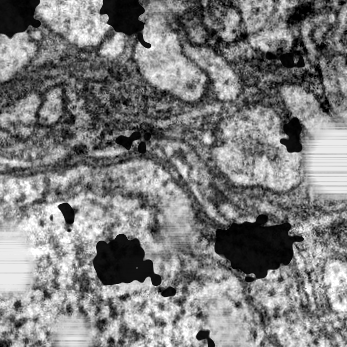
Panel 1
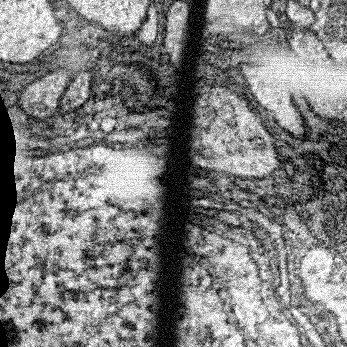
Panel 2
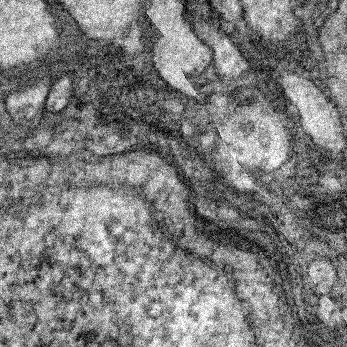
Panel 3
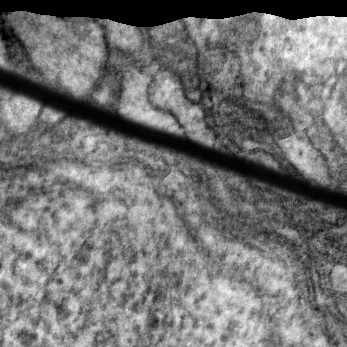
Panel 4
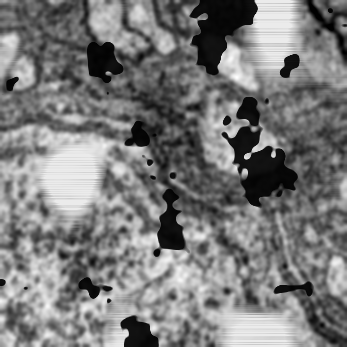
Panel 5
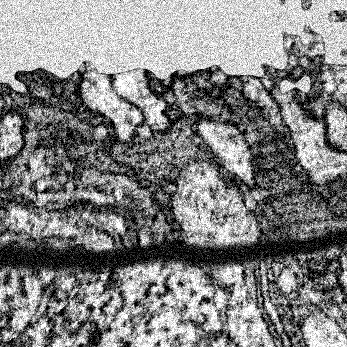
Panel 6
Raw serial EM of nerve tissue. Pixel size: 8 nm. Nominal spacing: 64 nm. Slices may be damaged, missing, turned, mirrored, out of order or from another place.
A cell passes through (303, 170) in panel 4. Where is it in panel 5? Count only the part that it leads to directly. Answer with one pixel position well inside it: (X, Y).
(231, 58)

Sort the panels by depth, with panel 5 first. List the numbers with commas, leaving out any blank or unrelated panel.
5, 6, 4, 2, 1, 3

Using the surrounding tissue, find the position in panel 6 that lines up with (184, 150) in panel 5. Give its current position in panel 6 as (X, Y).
(165, 222)

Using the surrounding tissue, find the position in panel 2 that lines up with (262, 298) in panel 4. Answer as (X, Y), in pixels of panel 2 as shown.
(219, 275)

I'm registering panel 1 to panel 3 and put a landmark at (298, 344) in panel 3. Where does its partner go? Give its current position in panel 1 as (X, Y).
(309, 337)

